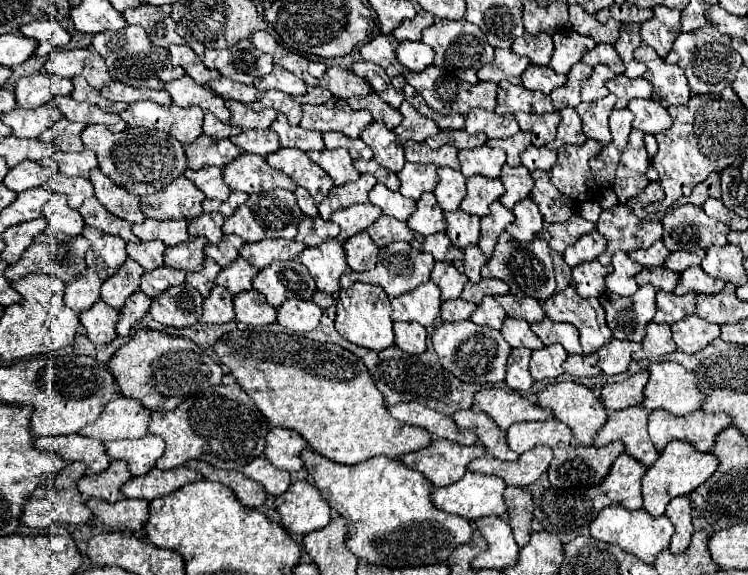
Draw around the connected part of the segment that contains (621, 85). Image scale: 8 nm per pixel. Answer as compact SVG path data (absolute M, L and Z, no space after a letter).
M618 74L606 82L606 88L618 96L616 108L626 108L632 98L650 98L652 84L644 78L628 78L626 74Z

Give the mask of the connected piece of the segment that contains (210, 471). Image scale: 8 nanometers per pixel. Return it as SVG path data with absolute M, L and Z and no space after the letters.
M188 460L184 466L192 468L192 470L198 470L202 472L204 480L216 480L228 488L234 490L234 494L238 496L238 500L244 504L244 506L250 506L250 508L260 508L268 494L264 490L264 486L260 482L254 482L250 478L246 478L242 472L234 472L234 470L218 470L202 460Z

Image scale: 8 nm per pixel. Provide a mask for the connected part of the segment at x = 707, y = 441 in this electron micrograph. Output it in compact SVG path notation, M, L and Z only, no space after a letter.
M658 408L650 412L648 434L658 450L664 450L664 446L672 440L686 440L698 450L712 452L716 436L730 424L732 418L728 414L708 414L698 410L686 416L674 416Z

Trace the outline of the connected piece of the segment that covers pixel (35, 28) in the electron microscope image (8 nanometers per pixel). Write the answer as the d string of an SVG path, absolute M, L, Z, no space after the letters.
M34 20L30 24L24 24L20 32L28 38L38 40L38 44L50 46L52 50L64 48L70 42L70 34L54 20Z

